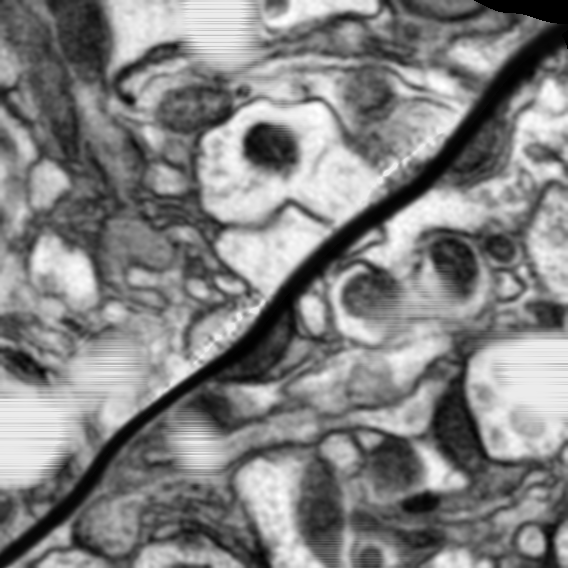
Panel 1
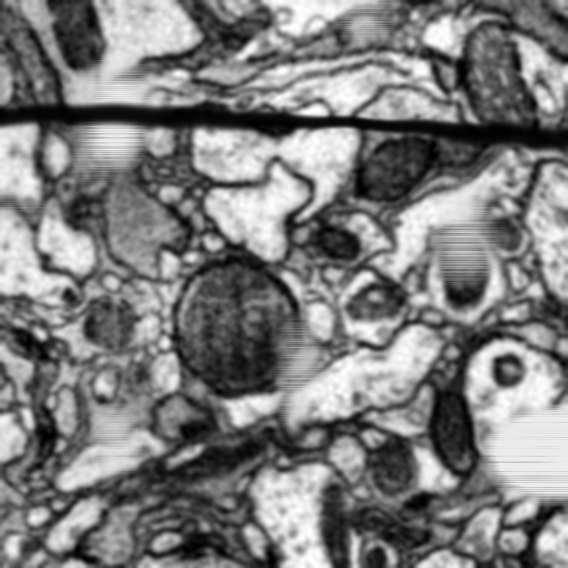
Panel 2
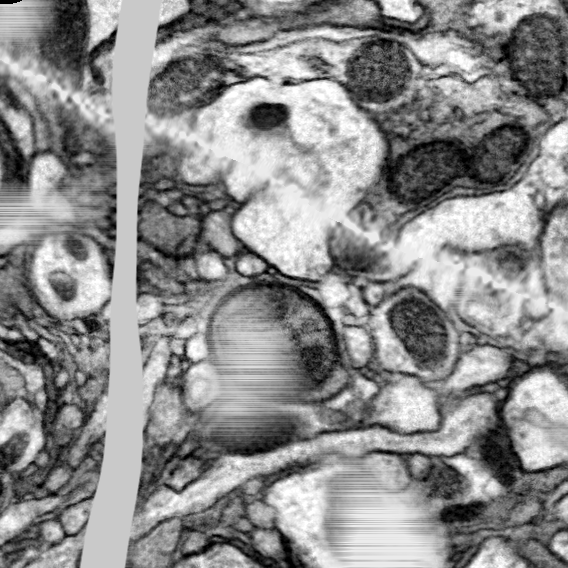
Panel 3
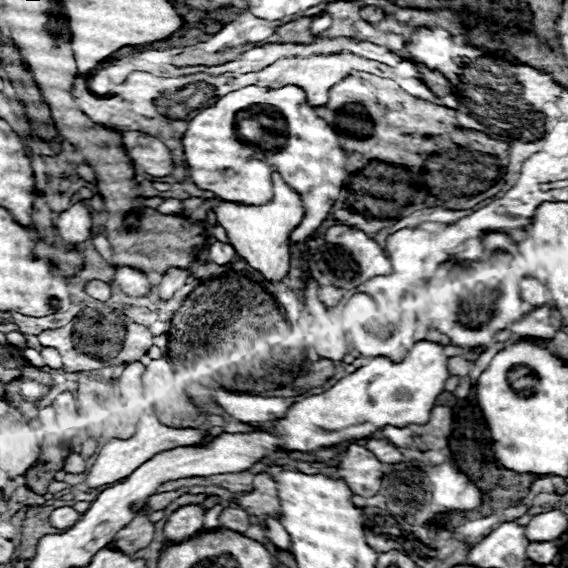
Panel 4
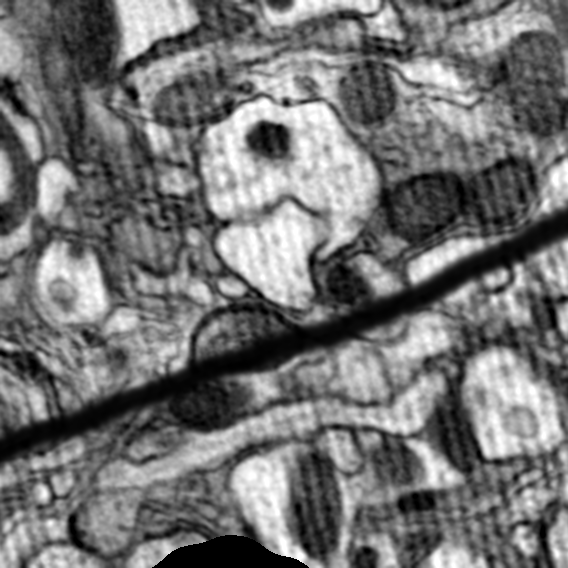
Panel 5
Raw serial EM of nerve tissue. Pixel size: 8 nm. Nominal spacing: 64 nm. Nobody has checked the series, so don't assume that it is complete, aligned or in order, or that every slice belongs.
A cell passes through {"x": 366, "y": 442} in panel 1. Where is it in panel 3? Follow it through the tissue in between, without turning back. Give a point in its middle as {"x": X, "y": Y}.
{"x": 421, "y": 466}

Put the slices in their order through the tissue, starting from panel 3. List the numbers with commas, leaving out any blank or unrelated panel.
3, 5, 1, 2, 4

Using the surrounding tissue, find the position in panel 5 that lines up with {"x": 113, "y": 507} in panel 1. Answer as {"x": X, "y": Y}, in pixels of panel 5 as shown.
{"x": 109, "y": 501}

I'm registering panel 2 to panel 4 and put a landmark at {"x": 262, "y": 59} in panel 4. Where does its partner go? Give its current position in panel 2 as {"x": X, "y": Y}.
{"x": 284, "y": 77}

